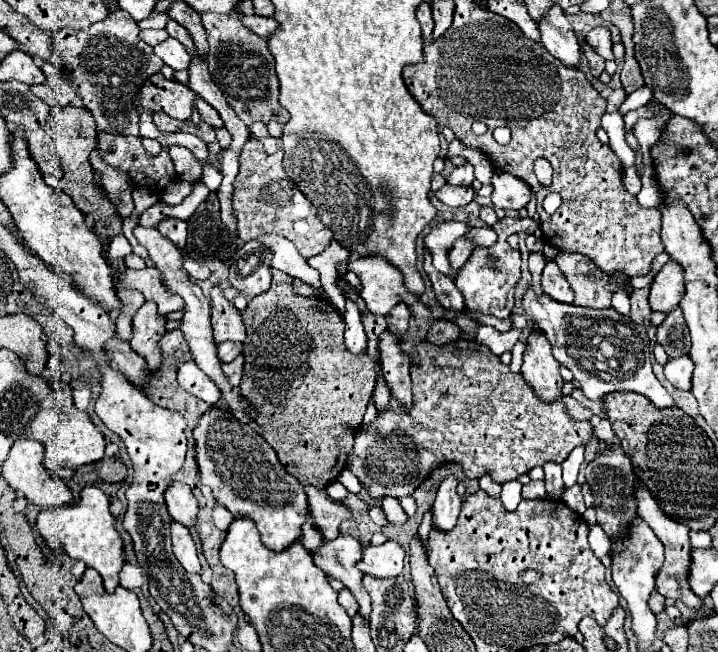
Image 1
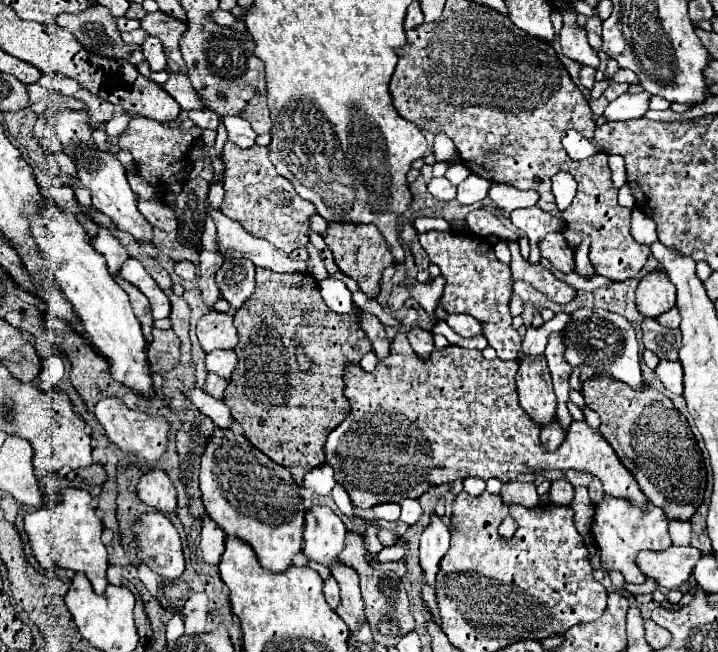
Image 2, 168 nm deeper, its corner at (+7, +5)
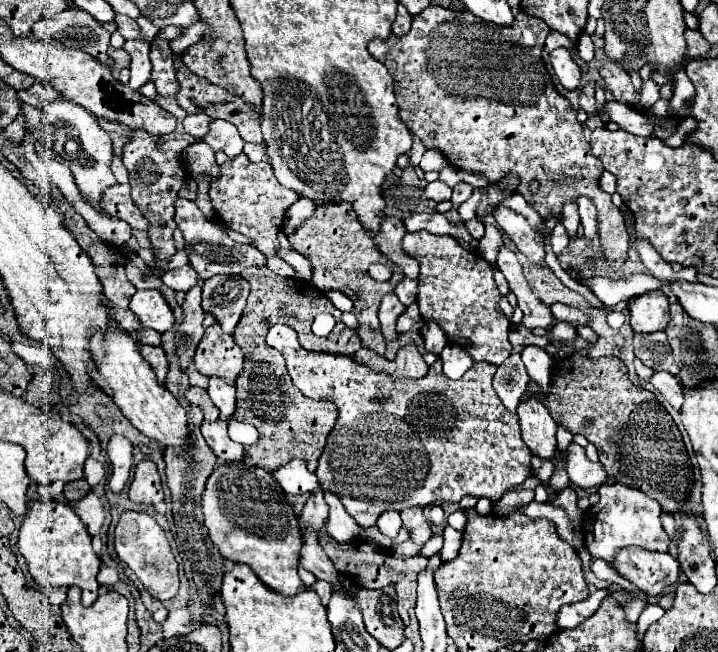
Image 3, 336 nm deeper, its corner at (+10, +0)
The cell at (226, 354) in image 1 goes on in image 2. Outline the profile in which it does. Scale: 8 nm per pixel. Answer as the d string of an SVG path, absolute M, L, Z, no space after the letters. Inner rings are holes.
M215 350L215 352L209 352L207 358L205 358L205 366L209 372L221 376L223 380L231 380L231 374L237 366L237 356L235 352L223 352L223 350Z

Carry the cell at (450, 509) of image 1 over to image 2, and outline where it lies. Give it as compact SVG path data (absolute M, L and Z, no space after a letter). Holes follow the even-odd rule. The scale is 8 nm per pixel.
M431 516L431 526L421 536L421 568L425 582L435 590L435 576L439 572L439 562L449 550L449 530L447 520L439 516Z

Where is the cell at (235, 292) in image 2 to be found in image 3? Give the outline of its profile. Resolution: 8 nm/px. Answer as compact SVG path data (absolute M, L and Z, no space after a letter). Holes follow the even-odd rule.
M216 275L204 281L202 307L212 313L226 333L232 333L250 293L248 281L240 275Z

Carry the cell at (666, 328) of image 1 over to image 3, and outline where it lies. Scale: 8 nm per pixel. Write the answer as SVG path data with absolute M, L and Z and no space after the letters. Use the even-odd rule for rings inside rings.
M636 333L634 335L634 353L636 357L654 371L668 371L672 375L680 373L680 367L674 361L672 347L666 339L666 333Z

